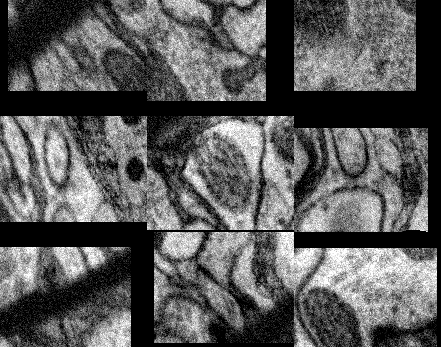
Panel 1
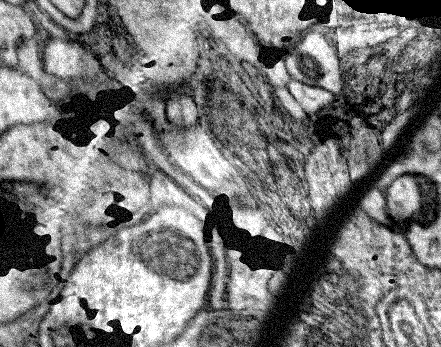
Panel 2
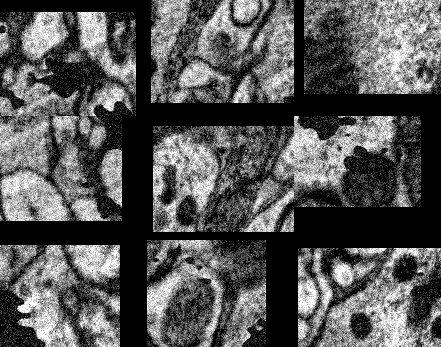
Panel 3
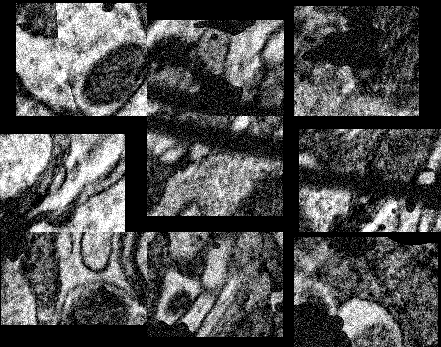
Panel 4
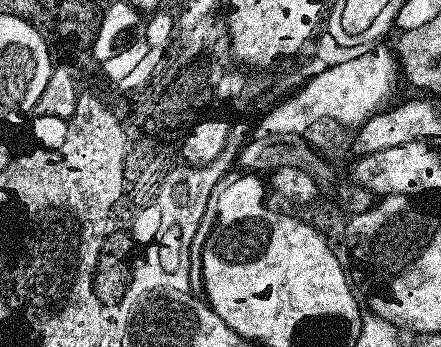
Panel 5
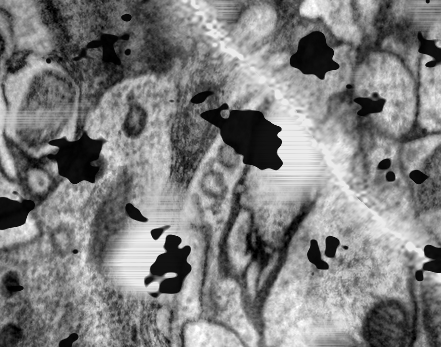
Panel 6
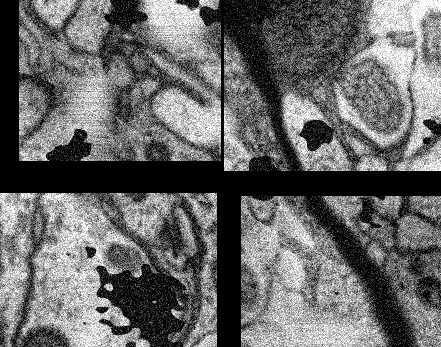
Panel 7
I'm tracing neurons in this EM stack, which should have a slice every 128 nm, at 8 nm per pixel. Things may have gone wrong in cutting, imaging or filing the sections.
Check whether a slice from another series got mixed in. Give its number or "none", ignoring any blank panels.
none

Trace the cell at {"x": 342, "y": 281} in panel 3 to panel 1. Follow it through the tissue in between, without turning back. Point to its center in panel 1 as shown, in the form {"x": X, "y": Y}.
{"x": 183, "y": 6}

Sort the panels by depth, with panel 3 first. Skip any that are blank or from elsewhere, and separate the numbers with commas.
3, 6, 7, 1, 4, 5, 2

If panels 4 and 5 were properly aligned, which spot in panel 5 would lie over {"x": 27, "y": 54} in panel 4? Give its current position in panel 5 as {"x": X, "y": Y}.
{"x": 228, "y": 277}

